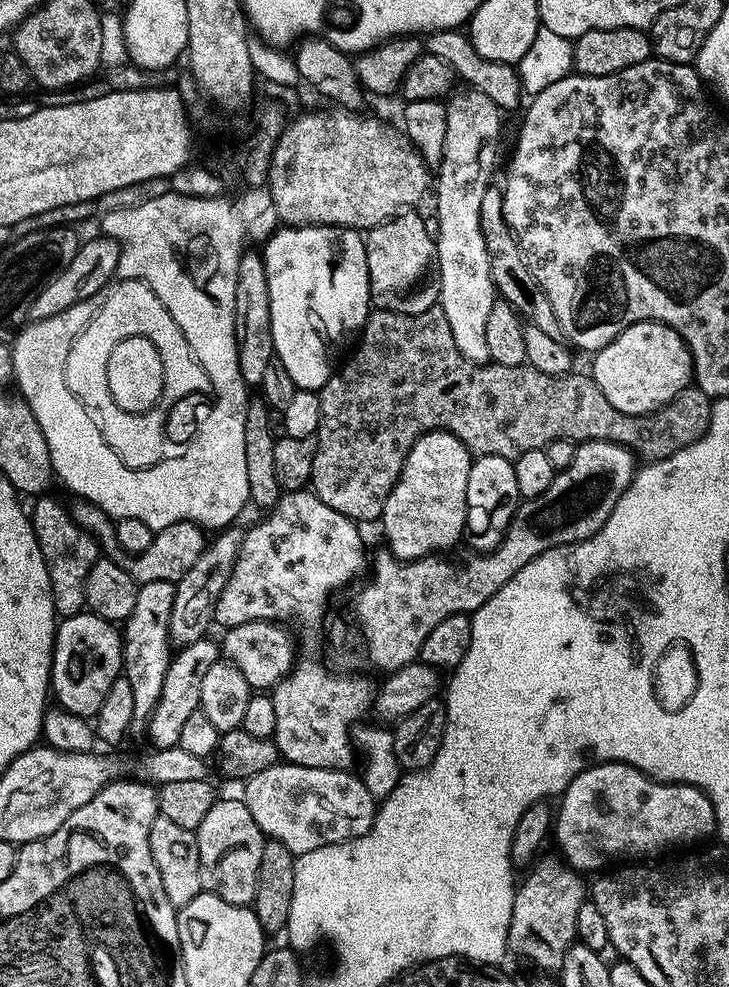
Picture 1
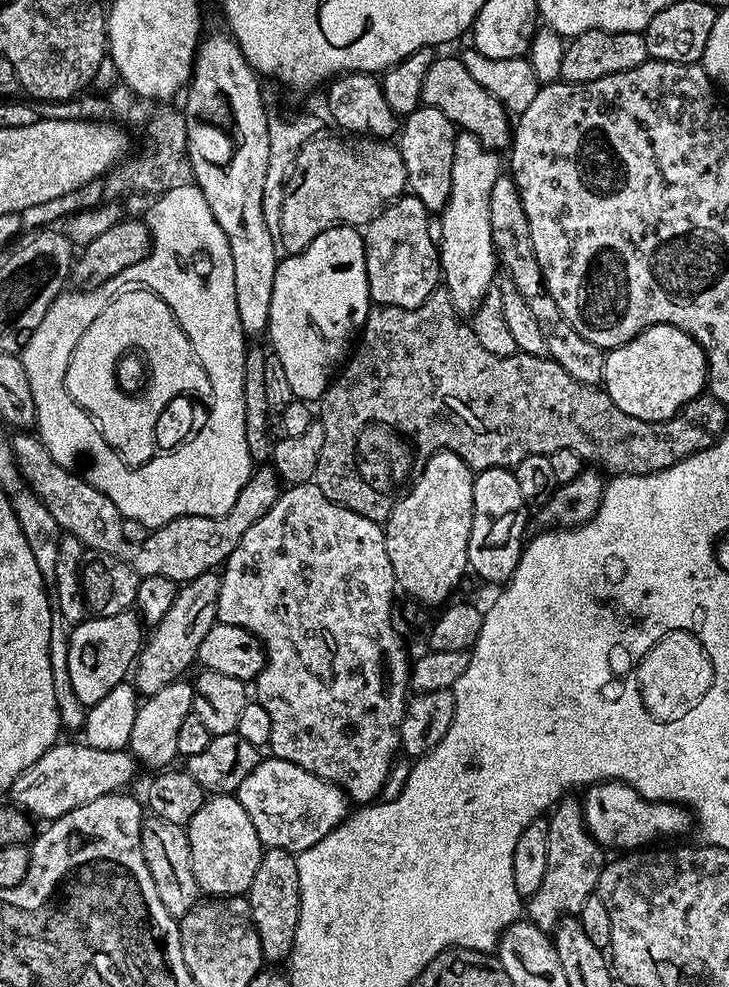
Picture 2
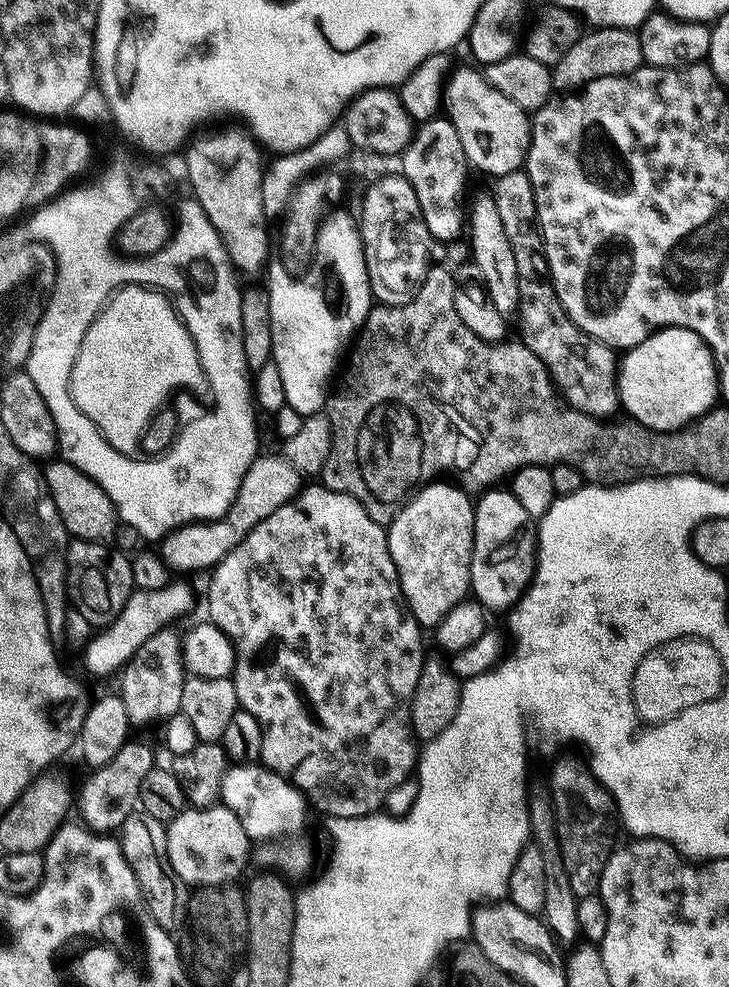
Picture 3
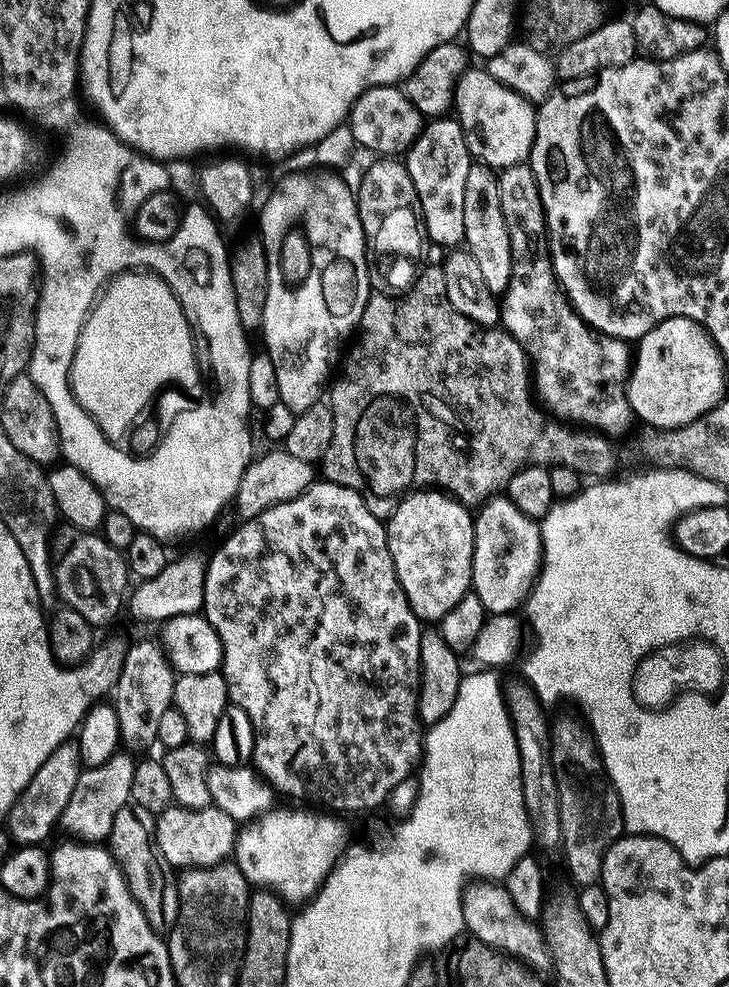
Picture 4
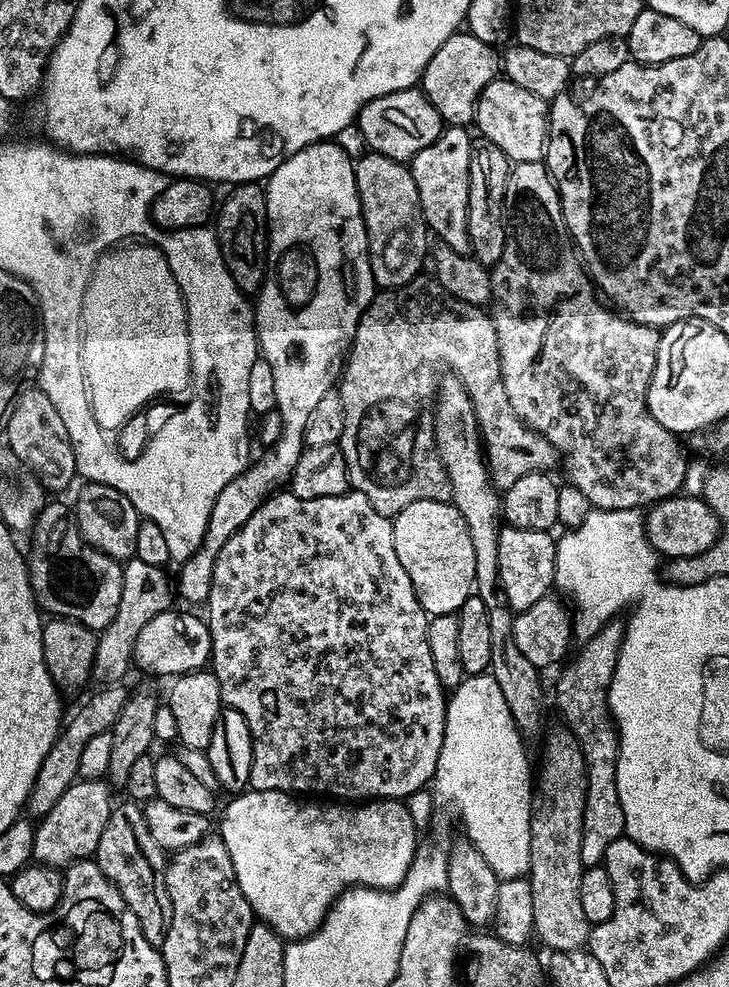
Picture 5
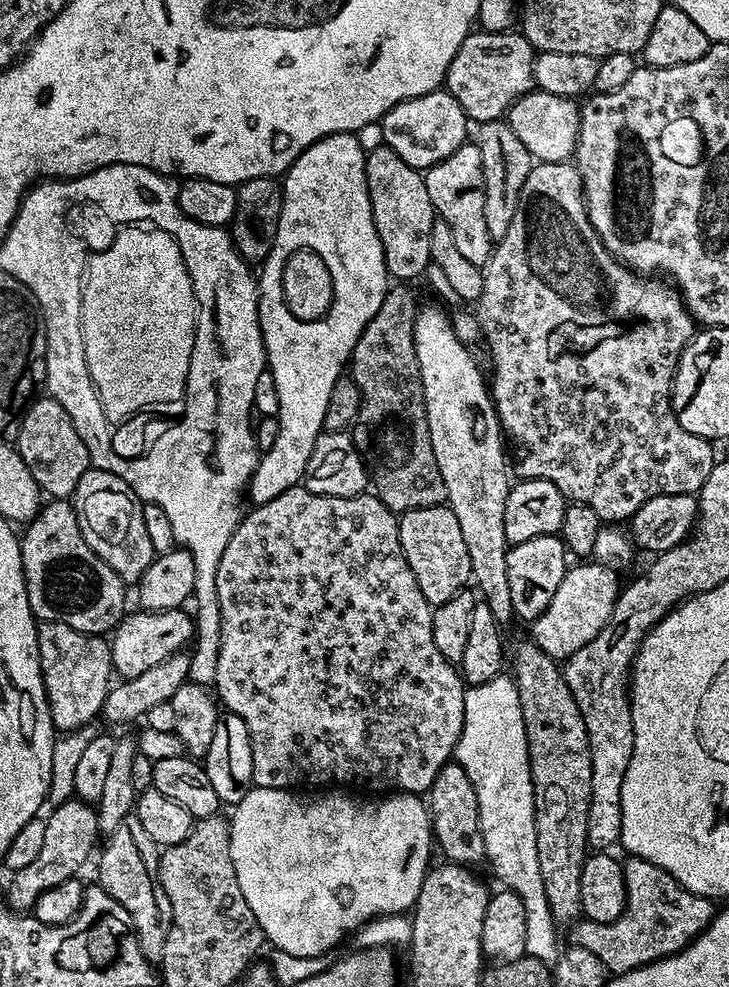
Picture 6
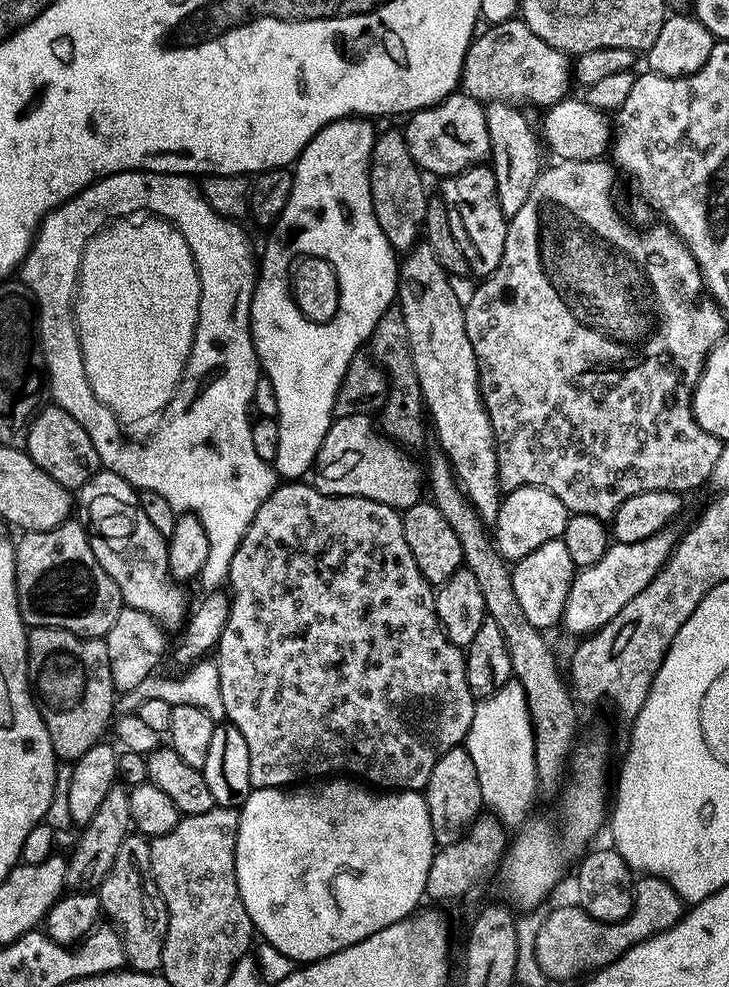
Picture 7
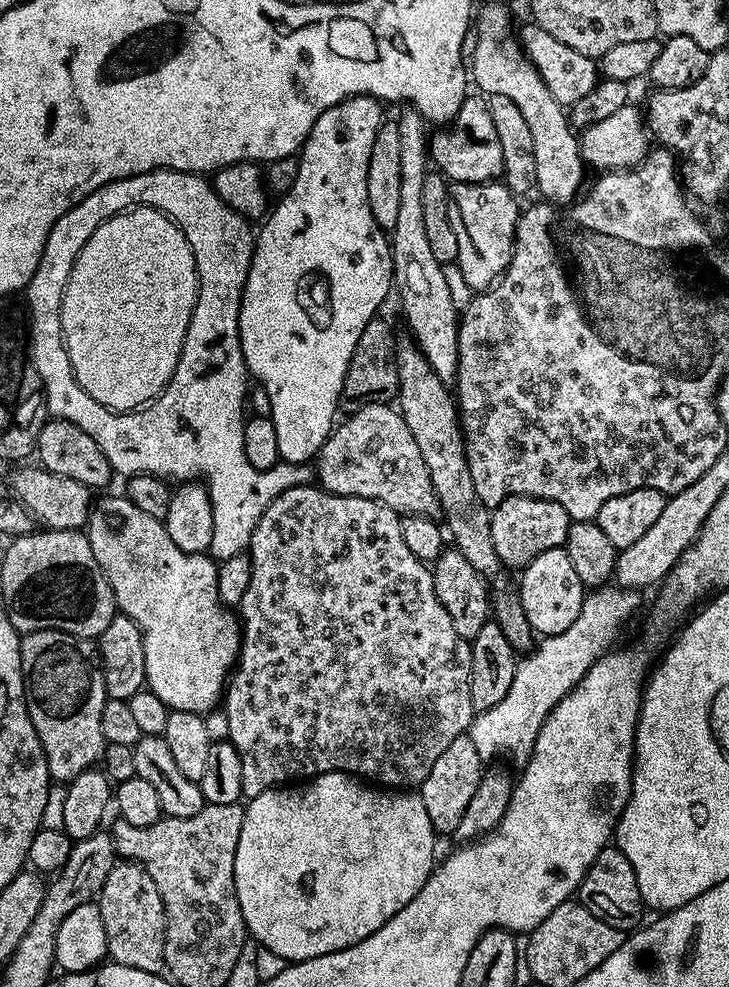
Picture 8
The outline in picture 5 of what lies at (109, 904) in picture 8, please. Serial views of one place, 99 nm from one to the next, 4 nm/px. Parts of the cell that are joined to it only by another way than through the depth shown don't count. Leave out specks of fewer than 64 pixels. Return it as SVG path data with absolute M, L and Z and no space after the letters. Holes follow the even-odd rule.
M120 806L113 807L106 822L106 830L102 830L102 838L98 838L94 859L102 874L115 886L118 894L122 894L134 918L138 918L138 926L146 939L157 946L163 945L166 931L166 904L158 891L158 872L157 869L156 872L152 869L147 854L140 849L140 840L132 829L132 820L120 809Z

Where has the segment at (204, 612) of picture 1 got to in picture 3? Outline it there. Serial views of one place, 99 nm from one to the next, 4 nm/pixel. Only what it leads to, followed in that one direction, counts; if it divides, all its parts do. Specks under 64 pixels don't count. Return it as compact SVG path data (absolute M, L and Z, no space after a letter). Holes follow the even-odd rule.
M169 626L158 630L158 634L154 634L154 638L146 638L146 642L142 642L140 649L128 659L128 663L119 673L120 688L118 688L118 695L126 706L129 725L150 724L158 719L158 721L161 721L180 711L186 669L184 666L184 642L181 633L176 633L174 629L175 627Z

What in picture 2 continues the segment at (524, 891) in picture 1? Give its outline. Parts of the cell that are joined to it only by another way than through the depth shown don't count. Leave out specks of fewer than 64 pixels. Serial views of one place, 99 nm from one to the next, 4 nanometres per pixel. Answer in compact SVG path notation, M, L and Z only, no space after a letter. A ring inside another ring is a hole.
M575 839L575 843L572 845L572 849L569 850L566 860L560 860L556 857L556 843L549 843L548 853L546 854L546 872L542 878L542 884L538 886L535 894L527 897L526 900L526 916L531 923L536 924L537 927L543 930L552 930L565 916L578 914L582 910L582 902L586 902L586 898L590 898L595 893L600 872L606 863L605 857L595 856L597 847L586 847L584 842Z

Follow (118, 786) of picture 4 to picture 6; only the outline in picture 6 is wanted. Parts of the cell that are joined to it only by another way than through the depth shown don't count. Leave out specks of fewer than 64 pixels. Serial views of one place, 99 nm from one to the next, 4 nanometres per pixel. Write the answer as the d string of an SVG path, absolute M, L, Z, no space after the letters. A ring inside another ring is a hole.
M79 798L64 800L45 819L46 834L42 850L28 866L18 869L8 884L6 899L8 907L13 910L28 910L36 903L43 892L64 880L71 880L77 875L76 871L88 860L92 847L96 844L96 835L102 832L98 812L91 803Z

